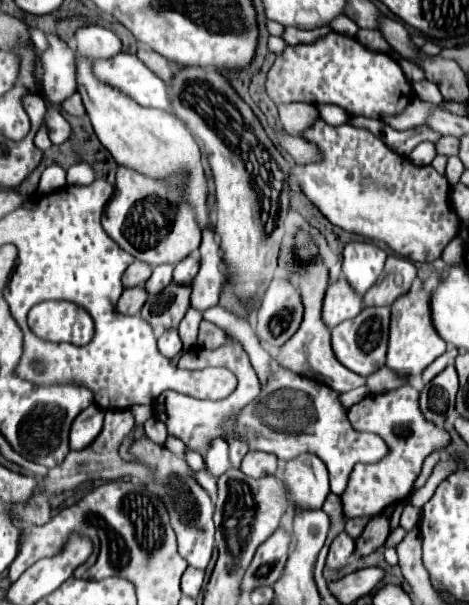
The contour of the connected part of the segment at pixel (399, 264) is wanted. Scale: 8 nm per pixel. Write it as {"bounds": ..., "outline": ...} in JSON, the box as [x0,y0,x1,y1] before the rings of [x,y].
{"bounds":[364,255,416,307],"outline":[[[388,255],[380,281],[376,281],[376,285],[372,285],[372,289],[368,289],[364,295],[364,305],[390,307],[400,295],[410,289],[412,279],[416,279],[414,263],[398,255]]]}

